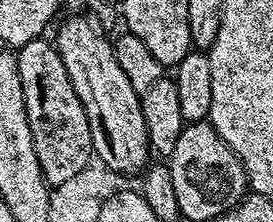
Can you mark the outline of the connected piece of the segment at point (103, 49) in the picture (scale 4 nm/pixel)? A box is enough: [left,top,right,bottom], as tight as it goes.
[54,17,150,175]

